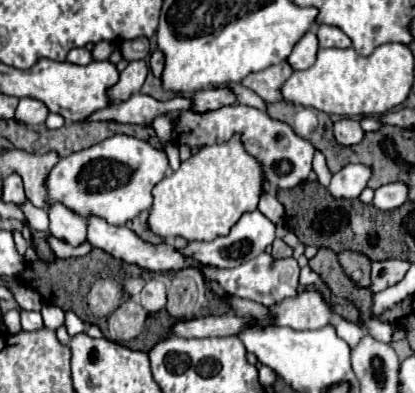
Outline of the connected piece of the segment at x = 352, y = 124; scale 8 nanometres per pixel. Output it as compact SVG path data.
M342 117L334 123L334 137L340 145L356 145L362 141L362 127L358 123L358 119L350 119L350 117Z

